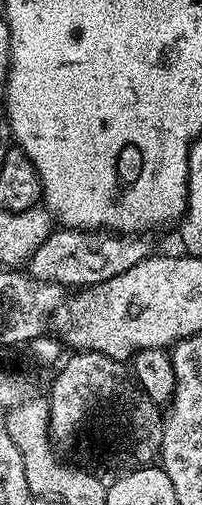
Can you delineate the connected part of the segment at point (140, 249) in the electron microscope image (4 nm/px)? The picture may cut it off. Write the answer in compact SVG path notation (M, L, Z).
M55 229L42 242L40 249L32 253L28 264L28 274L33 279L59 283L63 289L94 287L95 284L108 281L112 277L120 277L120 273L132 269L132 265L149 257L152 254L150 238L151 236L146 233L123 235Z

